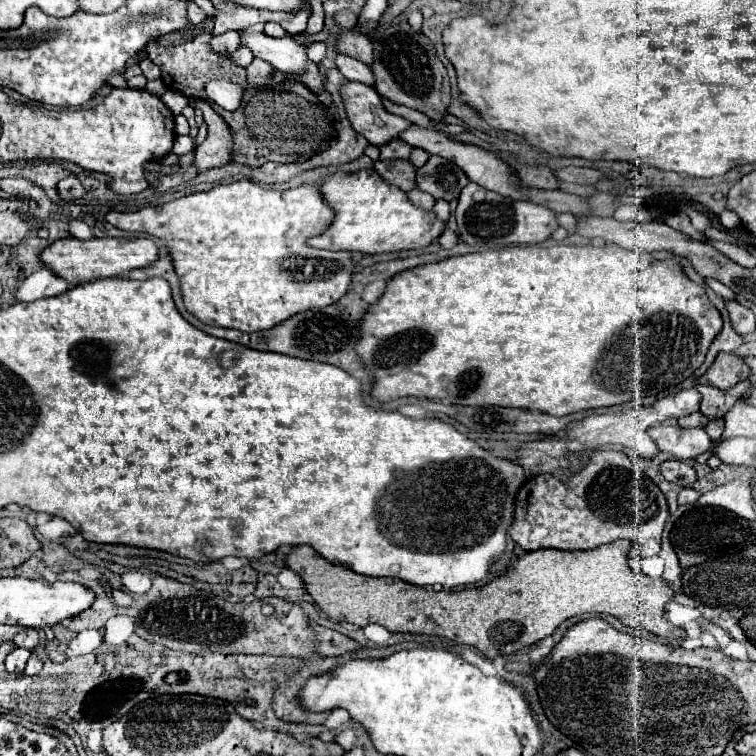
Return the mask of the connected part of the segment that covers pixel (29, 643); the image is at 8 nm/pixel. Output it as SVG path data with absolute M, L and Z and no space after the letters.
M25 628L25 630L21 630L19 634L13 636L13 642L15 642L15 646L19 646L19 648L33 650L33 648L39 644L39 632L37 632L35 628Z

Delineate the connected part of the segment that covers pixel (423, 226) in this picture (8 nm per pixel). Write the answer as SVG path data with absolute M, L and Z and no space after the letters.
M373 168L359 170L355 174L329 174L323 178L321 196L325 204L335 212L331 226L307 240L313 248L323 250L347 250L361 254L381 254L381 252L397 252L411 248L425 248L443 232L445 224L423 208L417 208L405 198L405 192L397 186L387 184Z

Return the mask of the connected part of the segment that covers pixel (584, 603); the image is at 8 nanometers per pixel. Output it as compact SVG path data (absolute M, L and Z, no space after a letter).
M615 540L603 544L595 550L533 550L519 556L513 566L479 588L463 588L463 590L425 590L421 586L411 586L399 578L371 578L351 572L341 564L331 564L321 558L311 546L295 546L285 562L287 568L293 570L305 584L305 590L313 596L313 602L319 610L327 614L329 620L347 622L357 628L365 628L369 622L387 628L389 632L419 632L449 638L457 644L475 646L487 658L497 658L503 654L513 654L525 646L539 642L541 638L555 632L555 628L571 616L579 614L611 614L623 624L635 630L647 630L661 638L683 638L685 630L667 624L663 616L665 604L673 598L673 590L665 580L649 578L637 574L629 566L629 548L627 540Z

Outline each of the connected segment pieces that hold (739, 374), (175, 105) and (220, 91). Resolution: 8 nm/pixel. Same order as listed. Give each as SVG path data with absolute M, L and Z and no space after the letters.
M719 352L715 362L711 364L711 368L699 378L701 384L711 384L715 388L727 390L731 386L735 386L739 380L747 378L751 374L749 366L737 356L737 354L725 354Z
M165 92L165 94L161 96L161 100L163 100L163 104L165 104L173 114L179 114L179 112L189 104L189 100L187 100L181 92Z
M213 80L207 84L205 90L207 90L207 96L225 110L237 110L245 94L245 86L225 82L225 80Z

